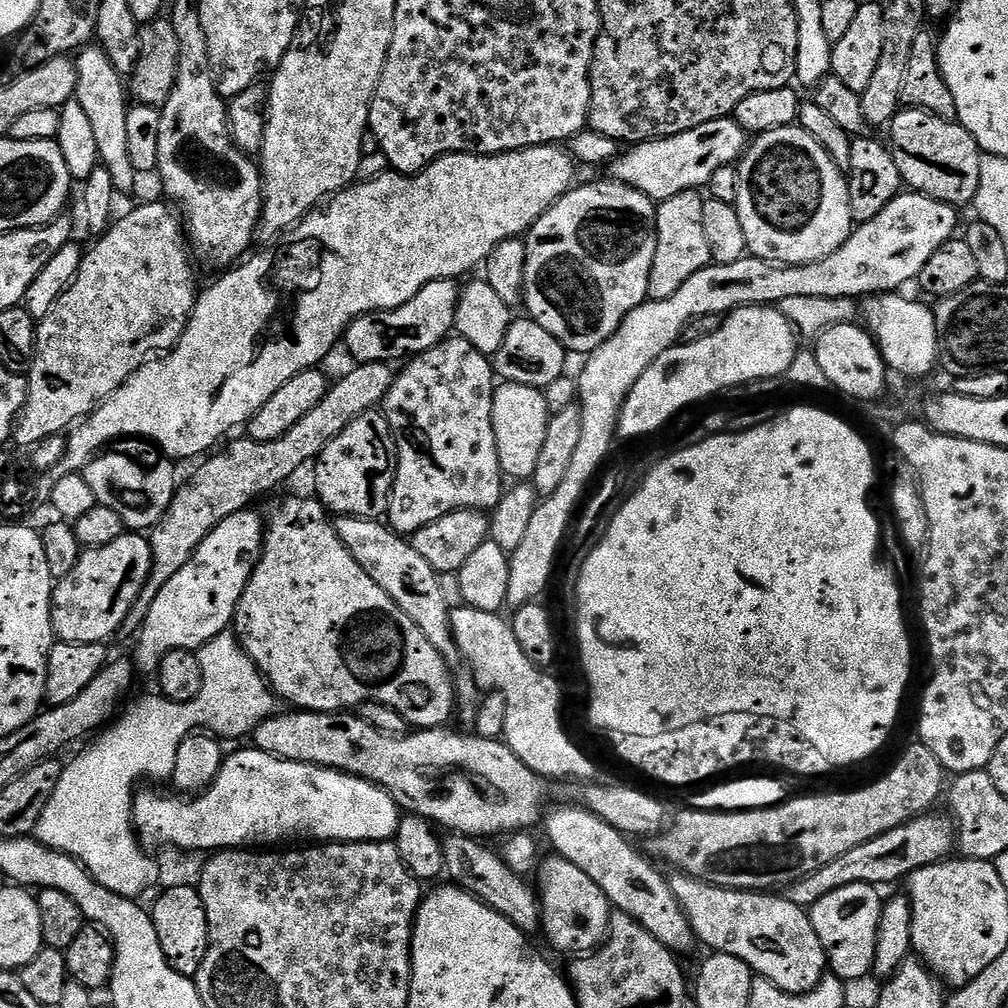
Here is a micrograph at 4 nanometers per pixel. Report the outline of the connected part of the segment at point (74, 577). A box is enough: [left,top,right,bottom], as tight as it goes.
[52,534,152,644]

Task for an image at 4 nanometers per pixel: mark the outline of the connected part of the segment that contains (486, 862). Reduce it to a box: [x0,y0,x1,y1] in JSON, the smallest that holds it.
[443,834,542,934]

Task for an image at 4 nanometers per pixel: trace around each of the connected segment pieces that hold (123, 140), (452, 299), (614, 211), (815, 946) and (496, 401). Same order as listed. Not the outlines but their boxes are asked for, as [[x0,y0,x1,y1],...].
[[74,46,138,193],[342,279,460,364],[524,182,656,353],[670,874,828,994],[492,383,549,482]]

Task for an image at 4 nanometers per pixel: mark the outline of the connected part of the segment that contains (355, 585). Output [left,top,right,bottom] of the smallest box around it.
[234,496,457,730]

